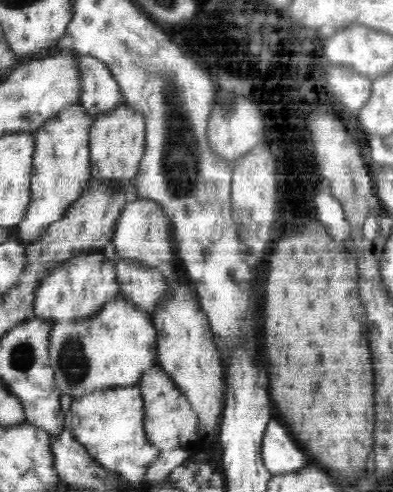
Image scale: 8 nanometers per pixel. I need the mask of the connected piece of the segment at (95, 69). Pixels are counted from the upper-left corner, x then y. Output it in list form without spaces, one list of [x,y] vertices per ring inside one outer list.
[[[75,53],[75,56],[81,74],[79,104],[92,120],[126,105],[119,82],[104,62],[90,55]]]

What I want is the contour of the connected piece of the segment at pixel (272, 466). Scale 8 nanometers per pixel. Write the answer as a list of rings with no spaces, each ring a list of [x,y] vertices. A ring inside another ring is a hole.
[[[276,420],[268,424],[264,434],[262,460],[273,476],[295,473],[312,461],[288,434],[288,428]]]

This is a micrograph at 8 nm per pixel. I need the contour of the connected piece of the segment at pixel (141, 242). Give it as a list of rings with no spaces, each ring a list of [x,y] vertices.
[[[134,197],[123,206],[120,217],[117,218],[114,230],[113,244],[115,256],[131,264],[147,266],[148,269],[158,268],[158,264],[172,260],[172,219],[167,217],[163,206],[149,198]]]

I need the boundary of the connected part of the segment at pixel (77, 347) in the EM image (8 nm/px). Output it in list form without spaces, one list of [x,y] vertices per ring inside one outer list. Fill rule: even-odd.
[[[122,296],[103,306],[98,314],[76,322],[53,322],[49,337],[49,365],[55,374],[55,383],[61,394],[83,397],[100,390],[138,385],[142,375],[157,362],[157,332],[151,314],[140,312]]]

